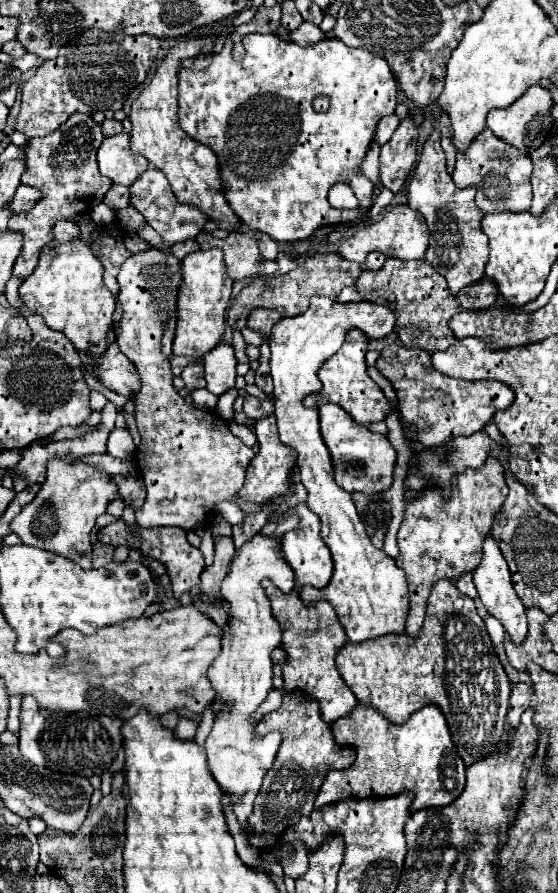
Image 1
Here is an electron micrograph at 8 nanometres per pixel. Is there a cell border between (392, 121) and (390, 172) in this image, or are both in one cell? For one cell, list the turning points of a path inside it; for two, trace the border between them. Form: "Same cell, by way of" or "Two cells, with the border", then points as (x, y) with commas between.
Two cells, with the border (381, 147), (387, 145), (388, 139), (391, 139), (393, 137), (395, 130), (397, 130), (397, 128), (399, 127), (400, 121)

